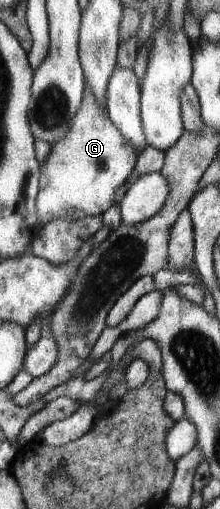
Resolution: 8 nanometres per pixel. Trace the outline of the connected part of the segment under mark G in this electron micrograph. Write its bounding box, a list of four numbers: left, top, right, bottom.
[36,83,137,225]

